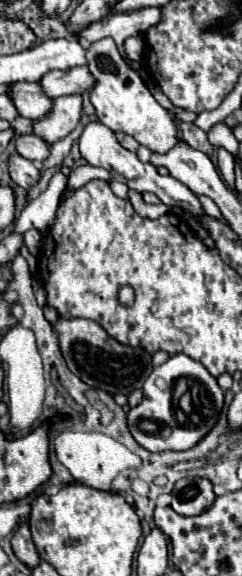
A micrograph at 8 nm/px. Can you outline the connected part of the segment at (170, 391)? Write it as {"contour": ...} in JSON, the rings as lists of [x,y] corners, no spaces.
{"contour":[[[177,353],[149,375],[149,397],[127,413],[127,423],[135,441],[147,451],[185,451],[195,447],[217,425],[223,403],[225,395],[217,379],[201,363]]]}

